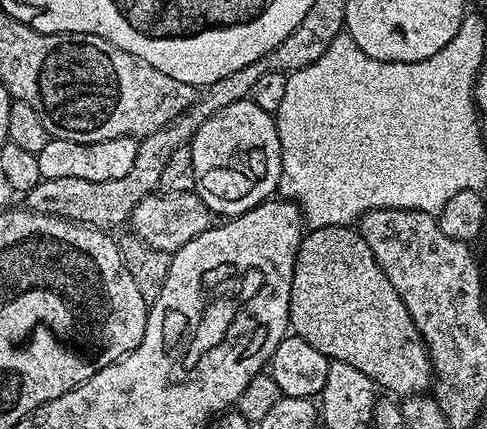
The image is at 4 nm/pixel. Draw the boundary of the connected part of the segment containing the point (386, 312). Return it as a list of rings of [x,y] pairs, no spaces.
[[[352,226],[314,227],[302,238],[297,250],[297,256],[295,257],[293,276],[291,277],[288,330],[303,341],[307,341],[307,345],[319,349],[319,353],[326,355],[330,361],[343,361],[343,365],[351,365],[354,369],[359,369],[359,373],[367,373],[367,377],[371,377],[371,381],[382,392],[392,393],[397,397],[404,397],[406,395],[419,395],[430,390],[433,382],[433,366],[429,360],[429,350],[425,347],[423,337],[419,333],[419,329],[415,329],[415,323],[411,321],[411,315],[407,313],[407,307],[403,305],[399,293],[395,293],[395,287],[387,281],[381,266],[375,261],[367,241],[363,241],[360,230],[354,229]]]

